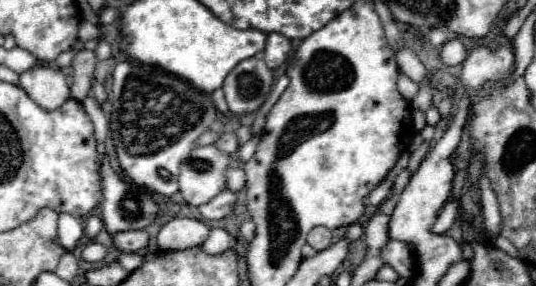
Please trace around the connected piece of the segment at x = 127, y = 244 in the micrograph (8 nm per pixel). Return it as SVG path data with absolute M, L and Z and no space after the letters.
M122 231L122 233L116 233L112 237L112 241L114 241L116 249L130 253L130 251L138 251L138 249L146 247L148 235L146 235L146 231Z

